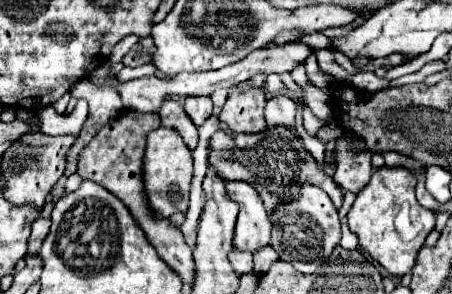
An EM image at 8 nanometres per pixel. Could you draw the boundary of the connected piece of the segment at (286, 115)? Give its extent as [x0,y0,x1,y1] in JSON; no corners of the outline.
[265,95,301,137]

